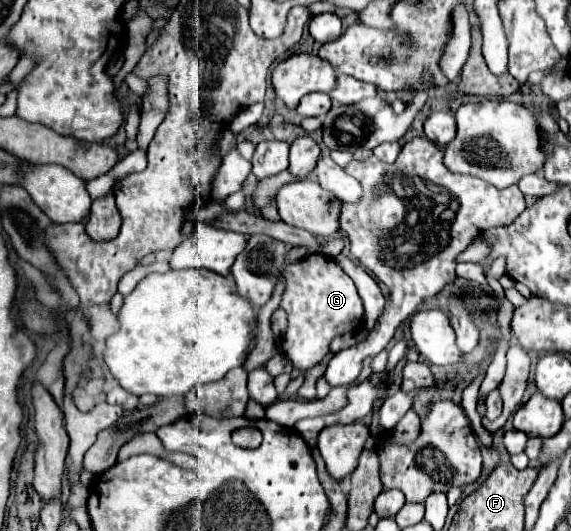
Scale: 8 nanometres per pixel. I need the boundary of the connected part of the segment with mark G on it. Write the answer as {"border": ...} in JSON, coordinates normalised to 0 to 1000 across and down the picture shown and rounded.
{"border":[[[541,480],[506,503],[499,499],[496,522],[503,537],[492,559],[492,582],[503,589],[506,616],[499,642],[492,642],[492,661],[520,695],[545,695],[576,665],[576,646],[590,631],[629,620],[636,571],[618,525],[611,525],[611,518],[569,480]]]}

